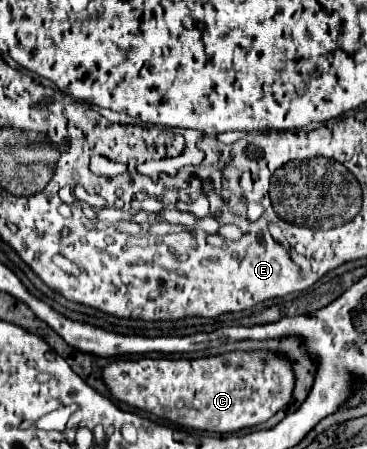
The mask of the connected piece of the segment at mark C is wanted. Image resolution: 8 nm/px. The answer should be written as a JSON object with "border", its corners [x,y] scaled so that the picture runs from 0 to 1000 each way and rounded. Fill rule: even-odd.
{"border":[[[632,782],[550,800],[332,800],[278,822],[278,849],[300,866],[311,889],[365,911],[414,920],[463,942],[578,964],[638,964],[730,938],[752,915],[779,906],[801,862],[801,835],[785,795],[747,791],[736,782]]]}

